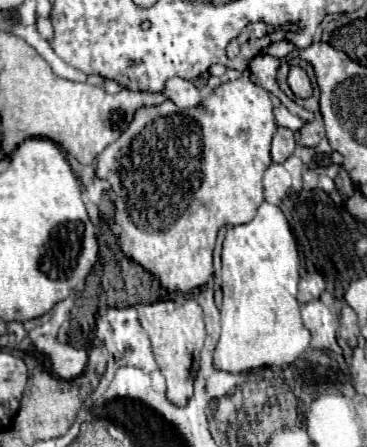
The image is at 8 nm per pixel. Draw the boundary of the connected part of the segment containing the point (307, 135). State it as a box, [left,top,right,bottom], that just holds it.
[300,113,324,147]

